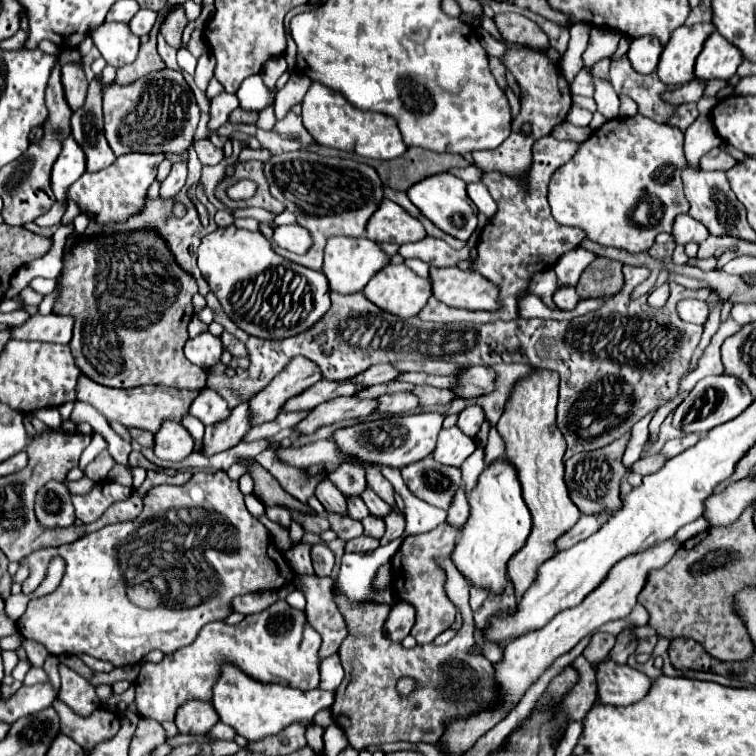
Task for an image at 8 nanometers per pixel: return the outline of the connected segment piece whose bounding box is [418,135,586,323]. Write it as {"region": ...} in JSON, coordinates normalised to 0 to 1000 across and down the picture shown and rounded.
{"region":[[[730,179],[714,181],[704,194],[704,224],[698,231],[698,253],[690,250],[688,239],[675,237],[664,229],[640,229],[638,242],[648,253],[651,263],[659,271],[659,282],[646,292],[640,300],[630,332],[632,340],[624,343],[622,356],[651,372],[659,382],[659,411],[616,411],[616,409],[601,409],[587,401],[582,401],[577,393],[569,393],[563,406],[553,414],[561,425],[574,425],[574,427],[606,427],[606,425],[624,425],[624,427],[646,427],[653,422],[685,422],[685,398],[698,390],[698,377],[701,369],[709,358],[717,358],[725,348],[722,340],[728,340],[728,353],[751,332],[762,329],[775,308],[762,300],[749,300],[733,292],[725,271],[725,242],[730,229],[754,213],[759,202],[765,200],[767,189],[765,187],[738,187]]]}

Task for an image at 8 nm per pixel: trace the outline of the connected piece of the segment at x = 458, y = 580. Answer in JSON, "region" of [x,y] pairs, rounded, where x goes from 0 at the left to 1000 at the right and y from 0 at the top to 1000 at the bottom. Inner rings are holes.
{"region":[[[595,739],[582,742],[582,747],[593,761],[590,784],[614,816],[614,827],[603,843],[585,856],[569,851],[537,858],[505,837],[505,819],[516,811],[513,798],[463,798],[458,787],[442,787],[447,808],[463,829],[463,840],[455,845],[447,861],[458,893],[442,917],[442,930],[437,938],[444,959],[458,970],[460,983],[474,993],[487,985],[508,985],[521,980],[561,980],[574,985],[579,972],[585,972],[585,951],[595,951],[598,946],[622,946],[648,935],[656,927],[651,877],[643,869],[632,872],[632,866],[616,866],[616,856],[627,851],[627,816],[619,800],[622,771],[611,766],[608,755]],[[532,893],[542,893],[556,903],[553,914],[548,914],[542,925],[526,925],[526,917],[521,914],[524,901]]]}

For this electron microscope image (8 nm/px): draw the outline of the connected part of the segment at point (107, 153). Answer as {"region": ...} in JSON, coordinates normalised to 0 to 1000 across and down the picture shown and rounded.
{"region":[[[135,97],[116,110],[114,134],[106,144],[95,147],[95,181],[114,205],[114,226],[127,229],[151,216],[153,205],[143,194],[138,181],[138,152],[135,152],[135,123],[138,115],[151,110],[153,97]]]}

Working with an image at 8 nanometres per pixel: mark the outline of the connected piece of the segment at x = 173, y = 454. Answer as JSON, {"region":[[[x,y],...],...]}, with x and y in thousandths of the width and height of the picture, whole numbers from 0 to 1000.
{"region":[[[214,557],[204,575],[204,602],[217,610],[241,610],[257,597],[254,575],[233,557]]]}

